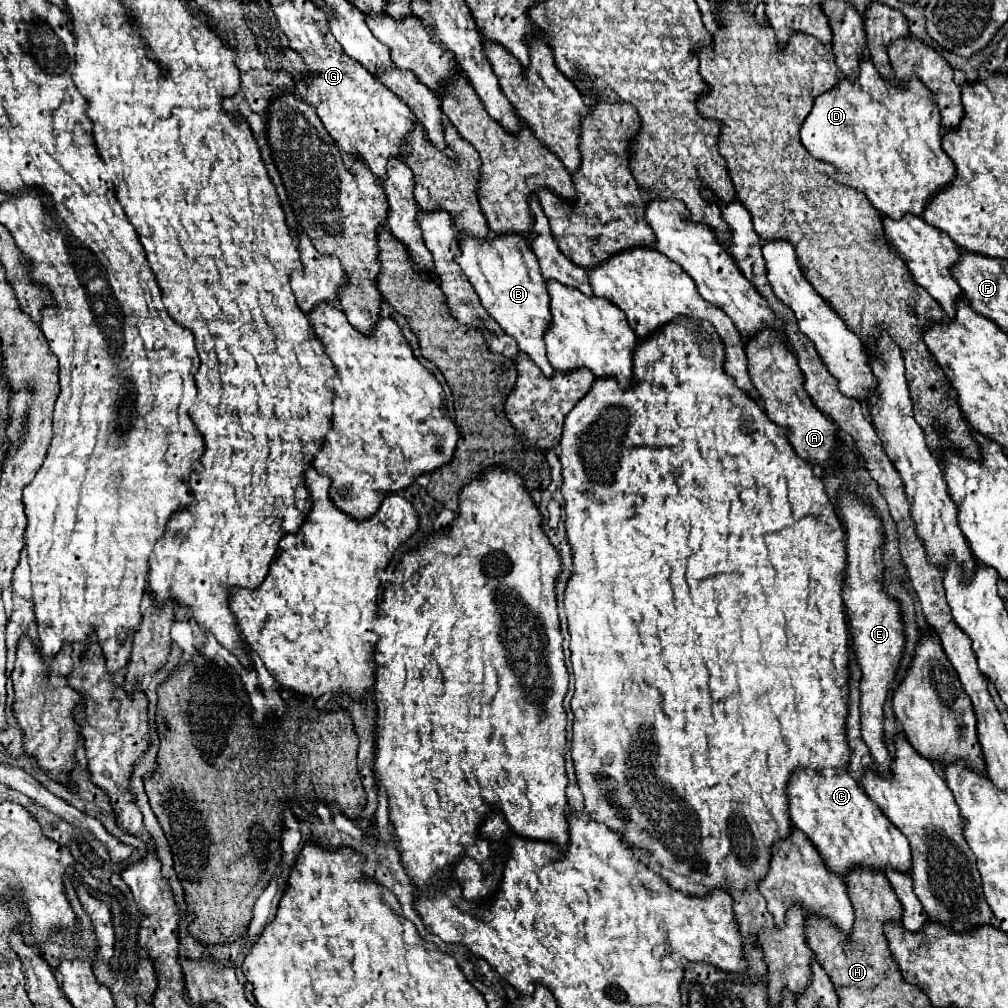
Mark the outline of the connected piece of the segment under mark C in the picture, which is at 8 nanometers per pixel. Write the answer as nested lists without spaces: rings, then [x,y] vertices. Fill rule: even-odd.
[[[796,769],[790,775],[786,793],[792,823],[808,835],[834,873],[846,875],[852,867],[876,867],[884,871],[888,865],[904,873],[910,871],[908,839],[866,795],[850,771],[822,775],[816,769]]]

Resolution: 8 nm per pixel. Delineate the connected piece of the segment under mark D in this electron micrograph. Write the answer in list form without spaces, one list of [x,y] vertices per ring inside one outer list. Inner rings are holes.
[[[864,59],[860,63],[858,83],[850,79],[840,79],[834,91],[818,97],[810,115],[806,117],[802,129],[802,145],[814,159],[822,159],[836,167],[832,175],[836,183],[862,191],[872,207],[876,207],[884,217],[902,219],[904,215],[922,215],[930,197],[954,181],[956,165],[942,149],[942,129],[940,129],[940,111],[922,81],[918,77],[910,79],[906,87],[896,87],[888,81],[882,81],[872,61]]]

